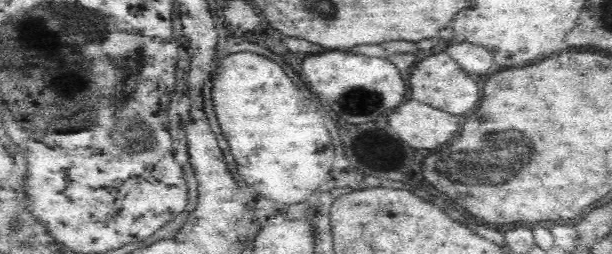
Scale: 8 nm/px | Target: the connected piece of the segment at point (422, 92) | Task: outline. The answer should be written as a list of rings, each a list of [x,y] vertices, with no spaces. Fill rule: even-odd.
[[[447,52],[436,53],[432,57],[426,57],[424,61],[416,61],[414,65],[416,67],[412,68],[410,75],[412,98],[452,115],[464,115],[472,107],[476,107],[480,99],[476,81]]]

